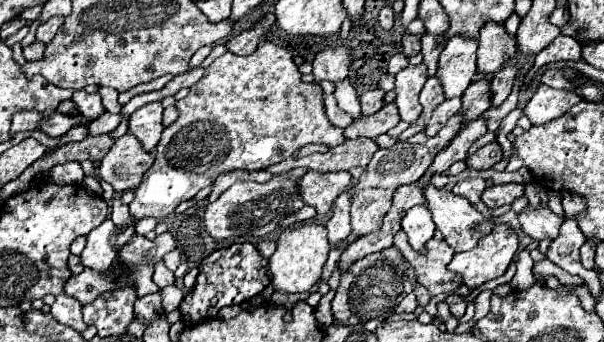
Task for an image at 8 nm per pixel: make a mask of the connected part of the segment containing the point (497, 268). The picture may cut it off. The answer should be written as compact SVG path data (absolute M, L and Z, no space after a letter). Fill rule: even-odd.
M497 224L493 232L483 236L473 250L455 254L449 262L449 270L461 276L463 286L479 288L505 274L517 248L517 234L507 224Z

